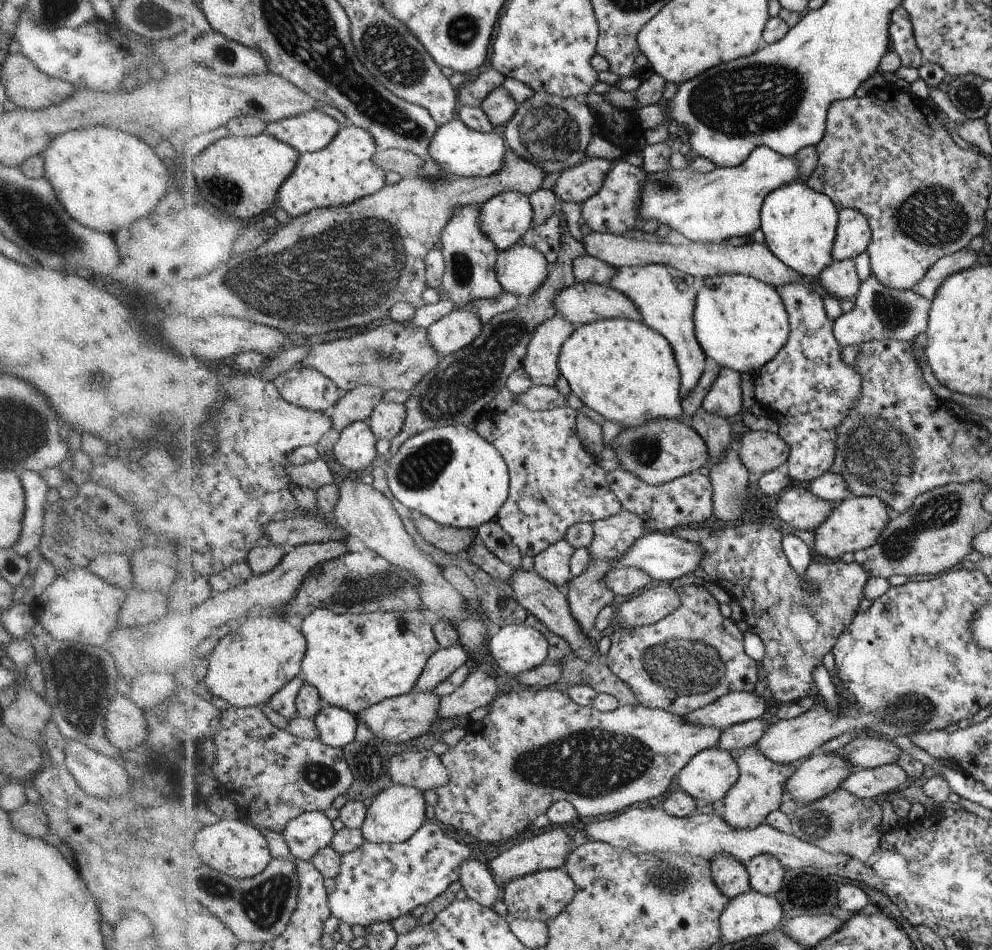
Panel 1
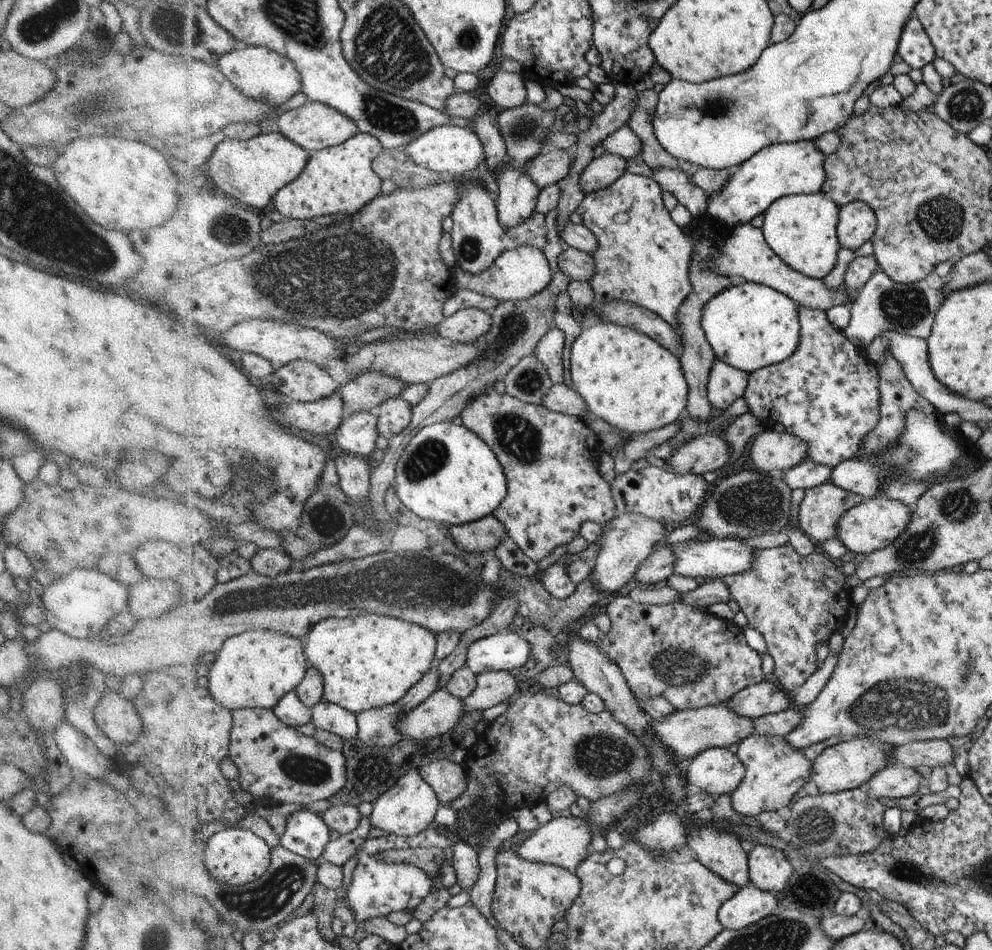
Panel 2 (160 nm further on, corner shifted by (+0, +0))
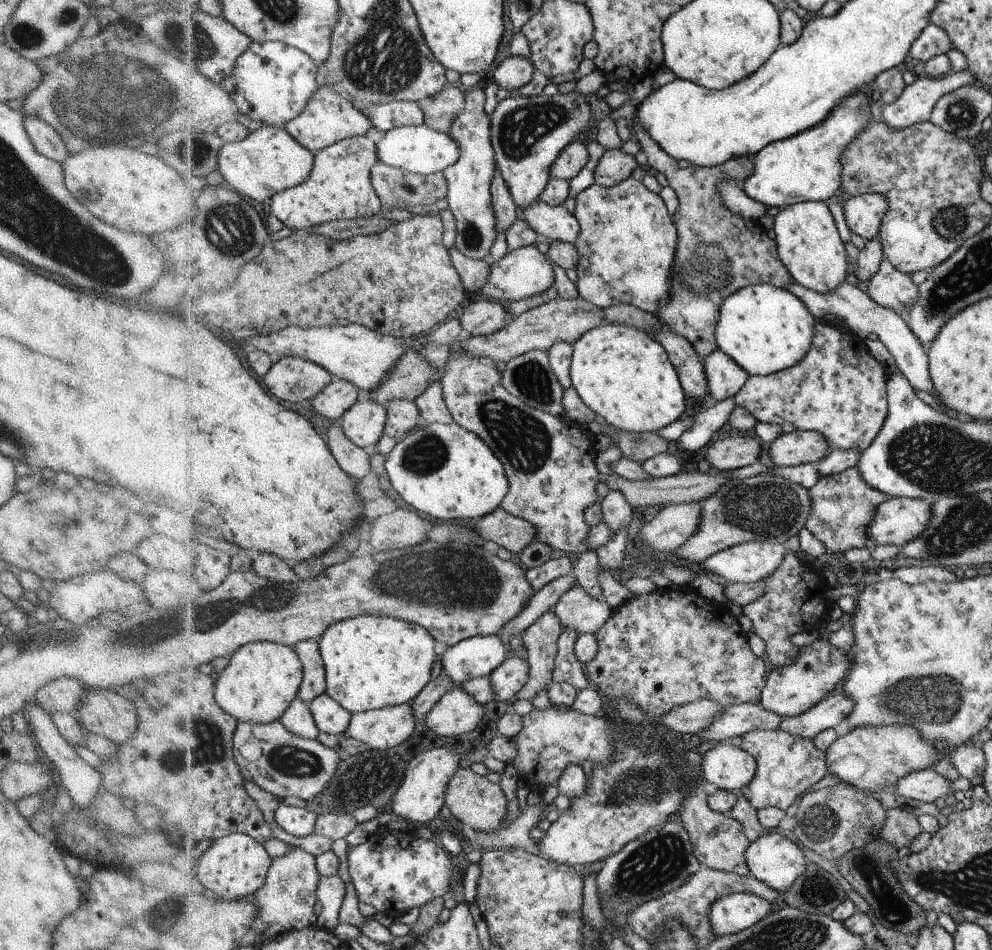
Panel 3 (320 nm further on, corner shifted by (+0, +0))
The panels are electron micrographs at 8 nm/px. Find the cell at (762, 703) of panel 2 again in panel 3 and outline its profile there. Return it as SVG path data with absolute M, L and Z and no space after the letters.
M819 637L811 644L801 646L797 658L791 663L773 667L767 678L767 686L762 692L760 704L784 718L802 715L839 689L854 666L852 652L843 651L830 641Z

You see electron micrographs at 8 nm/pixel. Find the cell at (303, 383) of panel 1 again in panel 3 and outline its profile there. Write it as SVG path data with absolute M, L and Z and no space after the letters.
M284 357L265 376L272 394L286 402L316 399L336 377L324 365L302 357Z

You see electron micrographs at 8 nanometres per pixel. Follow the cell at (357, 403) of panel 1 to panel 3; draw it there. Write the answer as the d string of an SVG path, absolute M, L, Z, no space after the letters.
M410 349L387 381L368 395L385 406L402 399L417 401L432 388L433 379L437 377L438 369L432 366L432 362L422 356L421 351Z

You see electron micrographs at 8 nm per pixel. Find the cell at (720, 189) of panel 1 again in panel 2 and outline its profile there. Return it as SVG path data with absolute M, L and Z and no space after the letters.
M814 141L774 143L751 156L738 172L730 175L723 190L714 197L707 197L706 215L723 225L735 228L738 224L750 223L759 214L764 214L775 200L790 195L820 193L827 180L825 154Z

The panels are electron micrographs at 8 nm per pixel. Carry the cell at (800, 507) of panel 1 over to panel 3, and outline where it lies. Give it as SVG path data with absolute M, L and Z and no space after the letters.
M858 467L841 473L824 475L811 488L809 493L813 502L805 528L808 529L830 552L843 552L850 548L873 549L874 542L869 540L869 527L873 524L877 509L889 496L876 487L871 487L863 478Z

